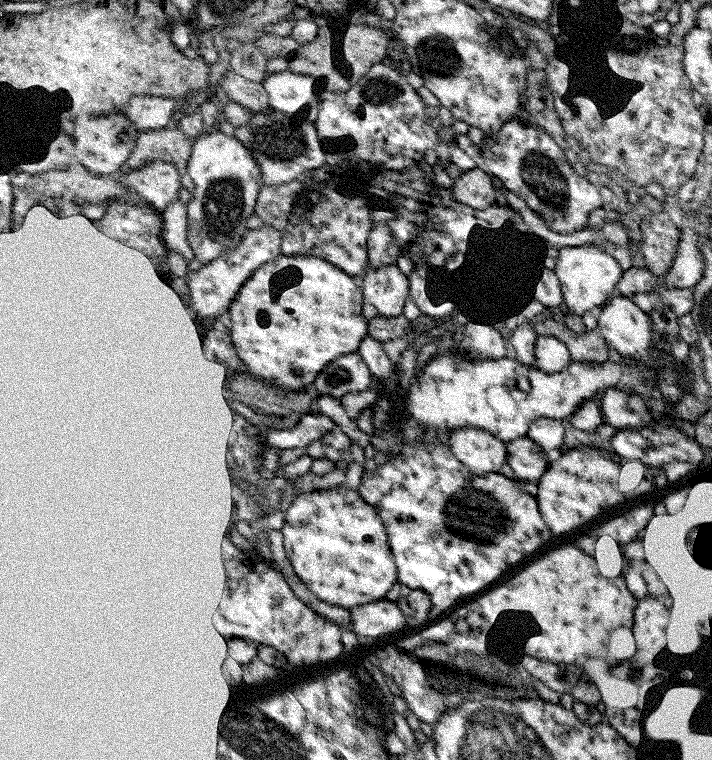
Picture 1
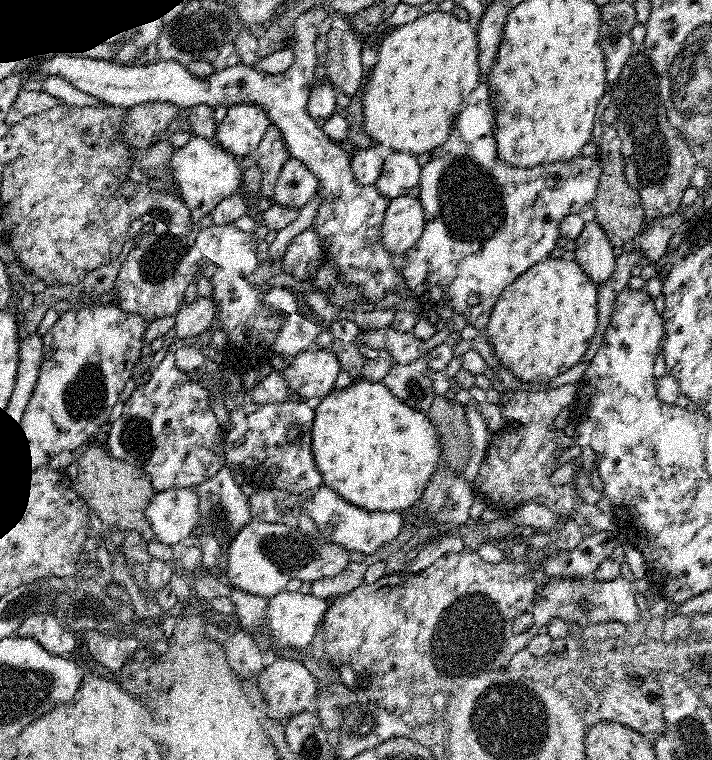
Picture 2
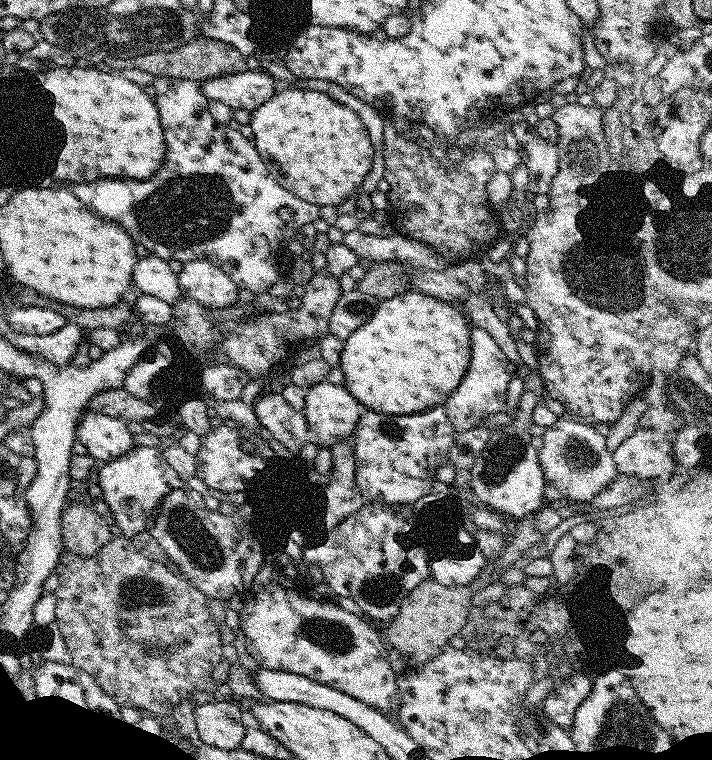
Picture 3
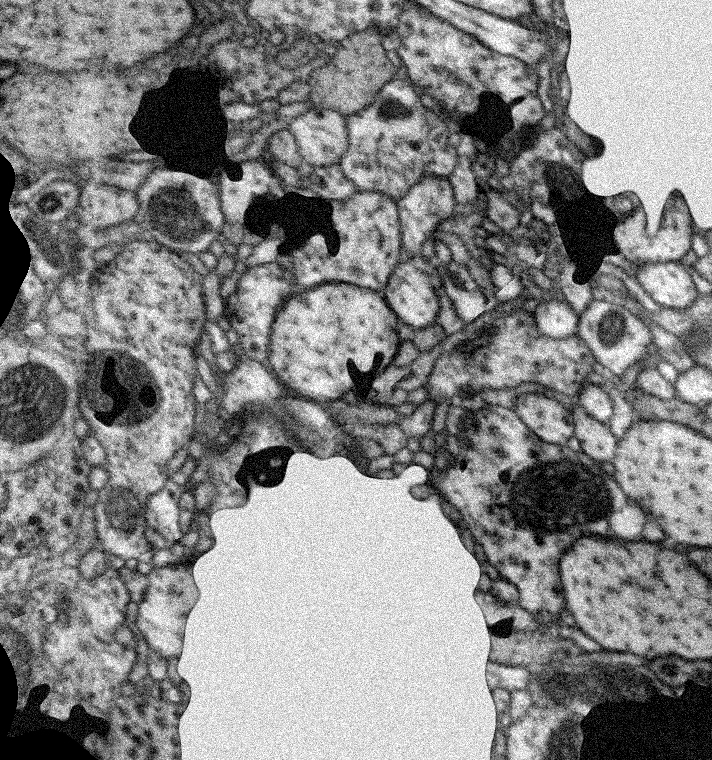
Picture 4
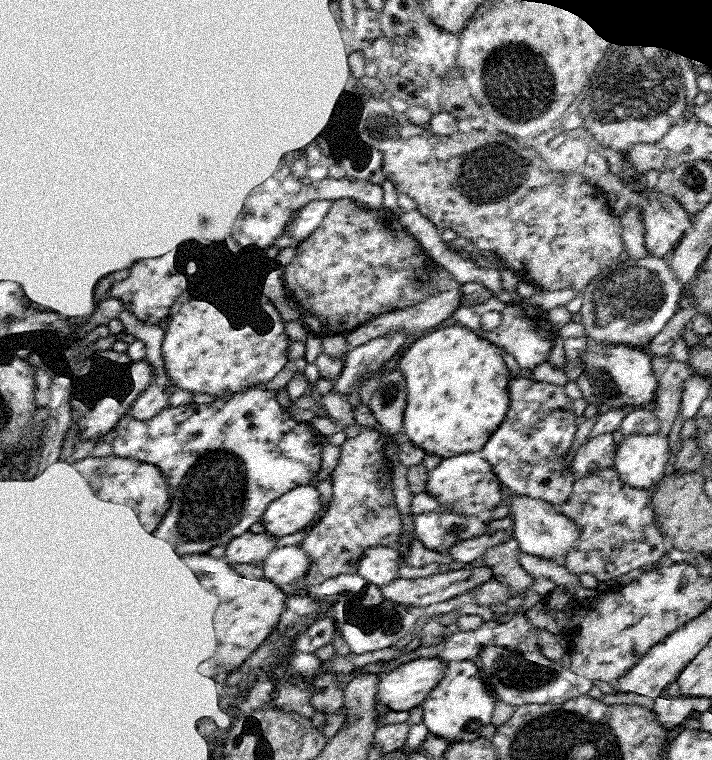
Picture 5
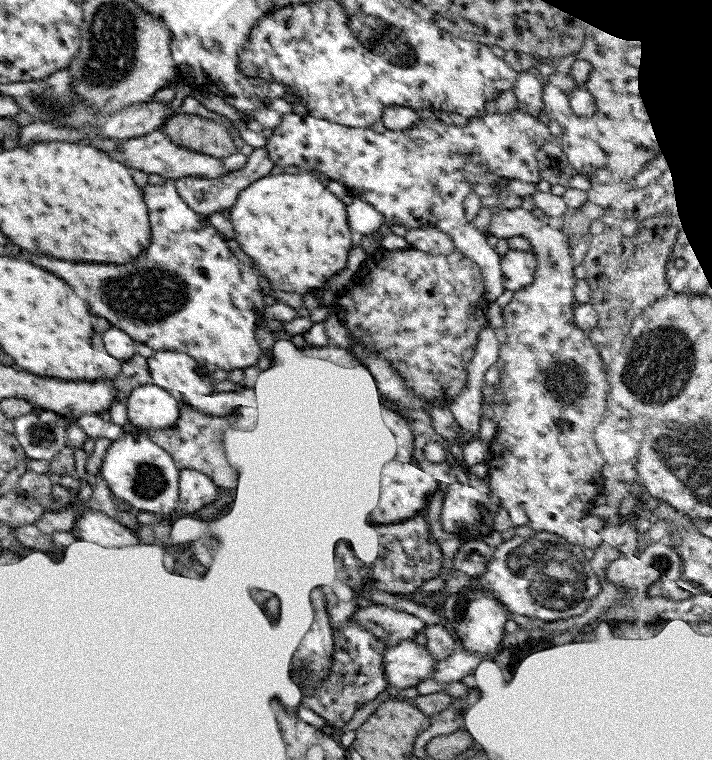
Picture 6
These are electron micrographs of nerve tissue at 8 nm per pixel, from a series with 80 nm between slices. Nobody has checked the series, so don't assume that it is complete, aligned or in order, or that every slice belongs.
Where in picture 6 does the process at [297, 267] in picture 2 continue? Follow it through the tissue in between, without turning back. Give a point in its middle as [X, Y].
[195, 490]

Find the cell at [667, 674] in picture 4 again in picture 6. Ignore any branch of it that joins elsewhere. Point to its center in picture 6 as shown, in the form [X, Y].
[1, 132]

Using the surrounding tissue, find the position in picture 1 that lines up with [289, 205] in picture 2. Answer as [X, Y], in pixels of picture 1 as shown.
[533, 342]

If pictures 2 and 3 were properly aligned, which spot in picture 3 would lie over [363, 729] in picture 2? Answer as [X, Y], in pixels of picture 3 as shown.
[690, 386]

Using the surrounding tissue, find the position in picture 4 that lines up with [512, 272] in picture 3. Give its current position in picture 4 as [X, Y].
[210, 406]

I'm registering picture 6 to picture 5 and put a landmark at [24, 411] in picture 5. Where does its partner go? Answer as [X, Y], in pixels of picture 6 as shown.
[133, 88]

